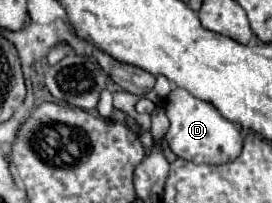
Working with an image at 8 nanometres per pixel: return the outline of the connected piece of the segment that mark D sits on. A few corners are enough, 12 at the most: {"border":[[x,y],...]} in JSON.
{"border":[[175,88],[165,140],[179,158],[225,164],[243,136],[209,102]]}

